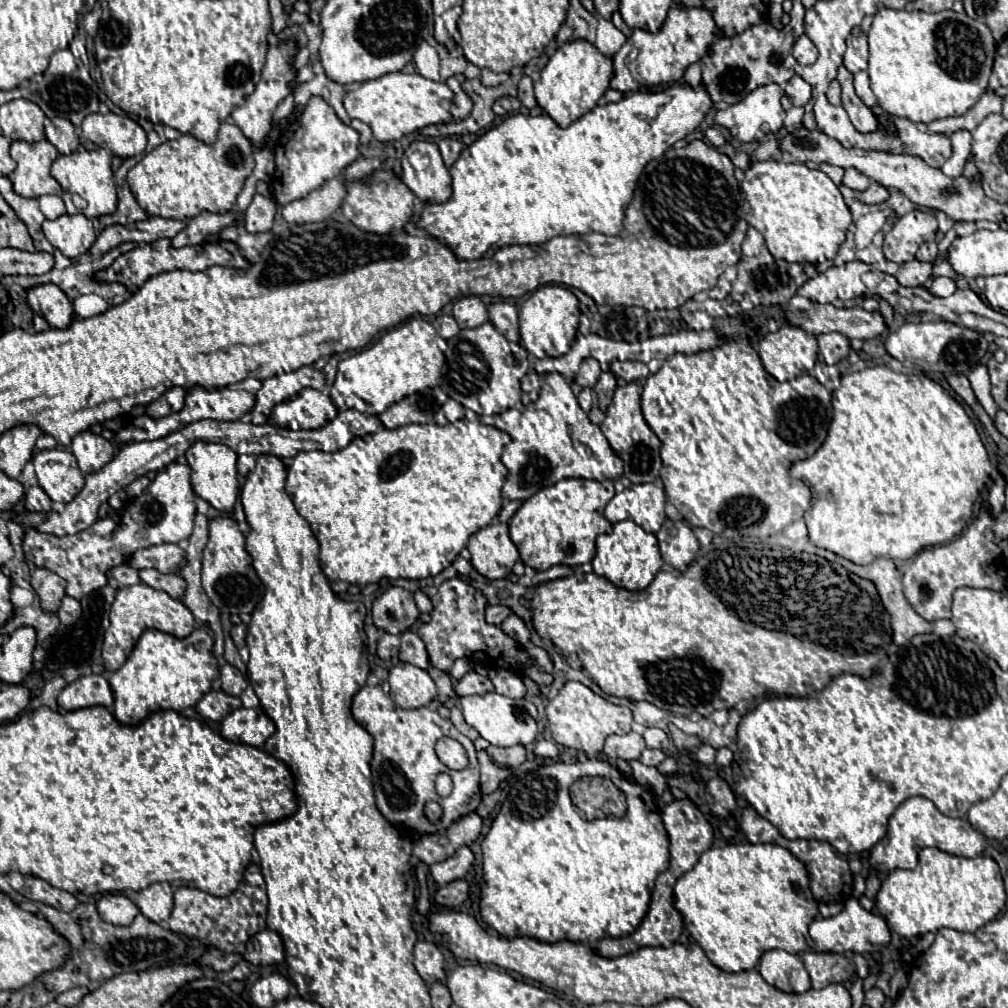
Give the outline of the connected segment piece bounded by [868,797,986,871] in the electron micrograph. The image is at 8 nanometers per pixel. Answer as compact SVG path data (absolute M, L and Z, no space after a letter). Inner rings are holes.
M910 797L888 819L886 835L872 847L868 861L876 871L912 869L916 867L918 851L924 847L938 847L940 851L958 857L976 857L984 851L986 839L966 819L952 819L942 815L930 799Z

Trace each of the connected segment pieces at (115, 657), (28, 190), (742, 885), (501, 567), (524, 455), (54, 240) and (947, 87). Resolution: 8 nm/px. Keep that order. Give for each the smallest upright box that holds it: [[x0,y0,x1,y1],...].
[[102,583,196,673],[10,141,62,195],[674,842,818,973],[468,521,518,579],[494,373,622,501],[42,213,96,259],[868,7,996,123]]

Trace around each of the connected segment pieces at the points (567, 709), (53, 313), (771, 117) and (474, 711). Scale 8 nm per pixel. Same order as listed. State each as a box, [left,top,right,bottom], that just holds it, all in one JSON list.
[[546,681,632,757],[28,285,74,329],[714,83,784,143],[462,693,536,747]]

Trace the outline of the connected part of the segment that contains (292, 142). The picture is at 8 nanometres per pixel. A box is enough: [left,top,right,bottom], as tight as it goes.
[272,97,360,205]

